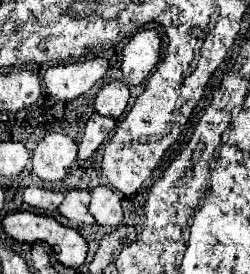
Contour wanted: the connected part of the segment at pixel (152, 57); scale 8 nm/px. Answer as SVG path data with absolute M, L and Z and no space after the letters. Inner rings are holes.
M156 30L136 32L124 46L122 72L128 84L142 84L160 60L160 36Z

